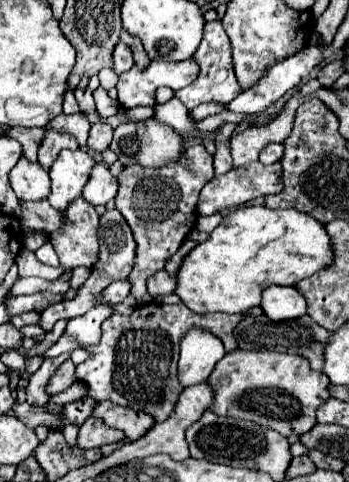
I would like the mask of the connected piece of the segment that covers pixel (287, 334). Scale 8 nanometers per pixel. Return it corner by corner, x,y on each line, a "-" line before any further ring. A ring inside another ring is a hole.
265,315
259,317
245,317
237,327
235,327
235,337
241,349
249,349
249,351
261,351
261,349
269,349
269,351
289,351
293,355
301,355
305,357
313,369
321,371
321,351
325,347
325,339
329,339
329,331
323,329
321,325
317,325
309,315
297,317
297,319
289,319
289,321
271,321

